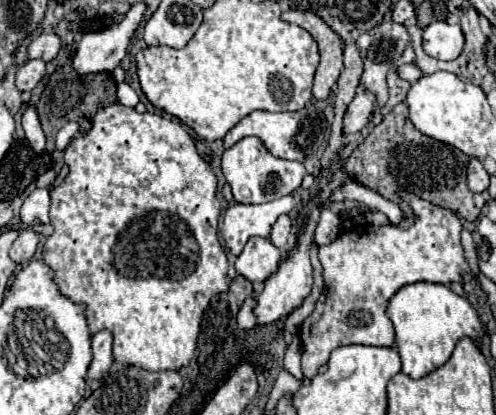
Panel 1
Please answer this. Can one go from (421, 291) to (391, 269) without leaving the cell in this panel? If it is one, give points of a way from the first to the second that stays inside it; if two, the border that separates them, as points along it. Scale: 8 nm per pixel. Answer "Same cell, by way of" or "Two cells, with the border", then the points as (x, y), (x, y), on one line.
Two cells, with the border (395, 347), (395, 330), (393, 323), (391, 323), (386, 314), (391, 297), (403, 285), (410, 285), (417, 281), (442, 283), (449, 286)

